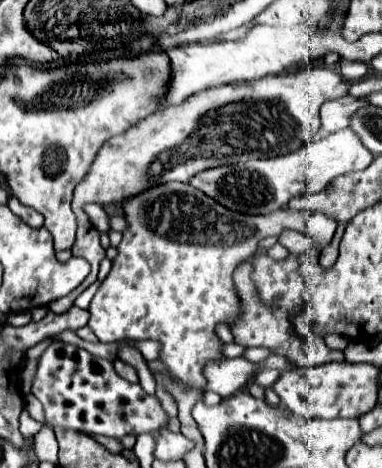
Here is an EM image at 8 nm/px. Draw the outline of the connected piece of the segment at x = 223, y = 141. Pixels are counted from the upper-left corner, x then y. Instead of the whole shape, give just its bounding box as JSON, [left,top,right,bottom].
[70,66,348,307]

